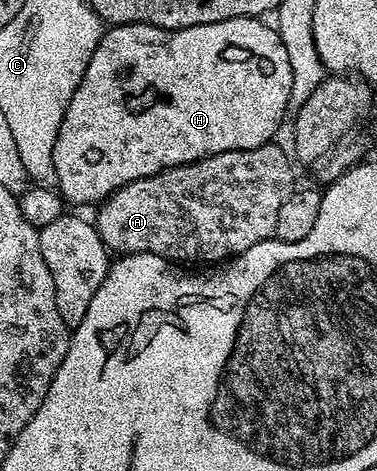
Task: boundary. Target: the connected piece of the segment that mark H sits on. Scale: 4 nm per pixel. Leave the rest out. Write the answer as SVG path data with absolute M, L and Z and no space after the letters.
M259 17L226 19L176 31L167 31L164 27L154 27L148 23L121 23L108 26L97 49L93 49L93 57L89 57L89 65L81 77L81 85L77 85L77 93L73 93L69 101L69 109L65 109L65 117L61 117L61 129L57 129L57 145L53 145L53 169L57 190L64 200L68 204L98 205L119 187L129 185L129 181L156 175L170 167L180 167L222 151L252 151L272 142L283 123L283 118L288 118L289 115L287 102L293 89L293 69L289 65L289 53L285 53L285 45L278 30L274 26L266 27L263 22L264 20Z

